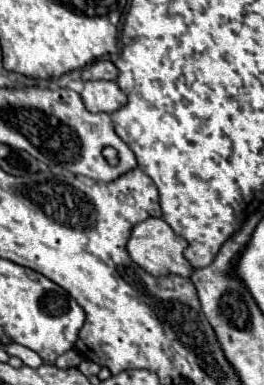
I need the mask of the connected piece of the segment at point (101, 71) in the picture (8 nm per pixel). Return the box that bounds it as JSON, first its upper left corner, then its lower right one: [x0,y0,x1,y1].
[83,61,119,81]

